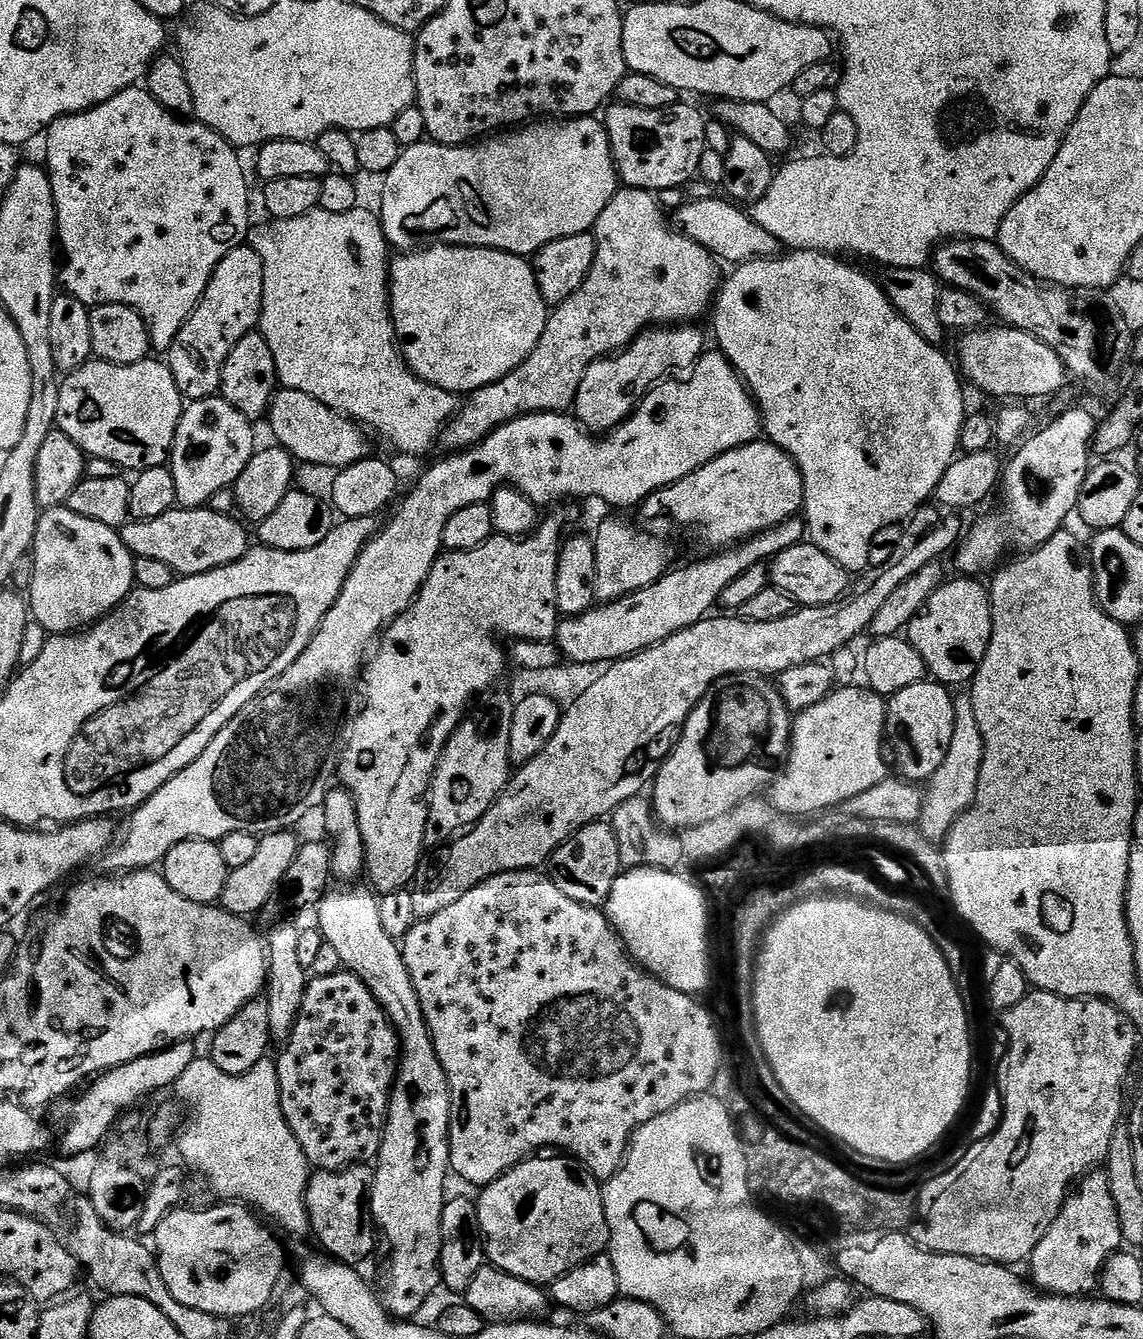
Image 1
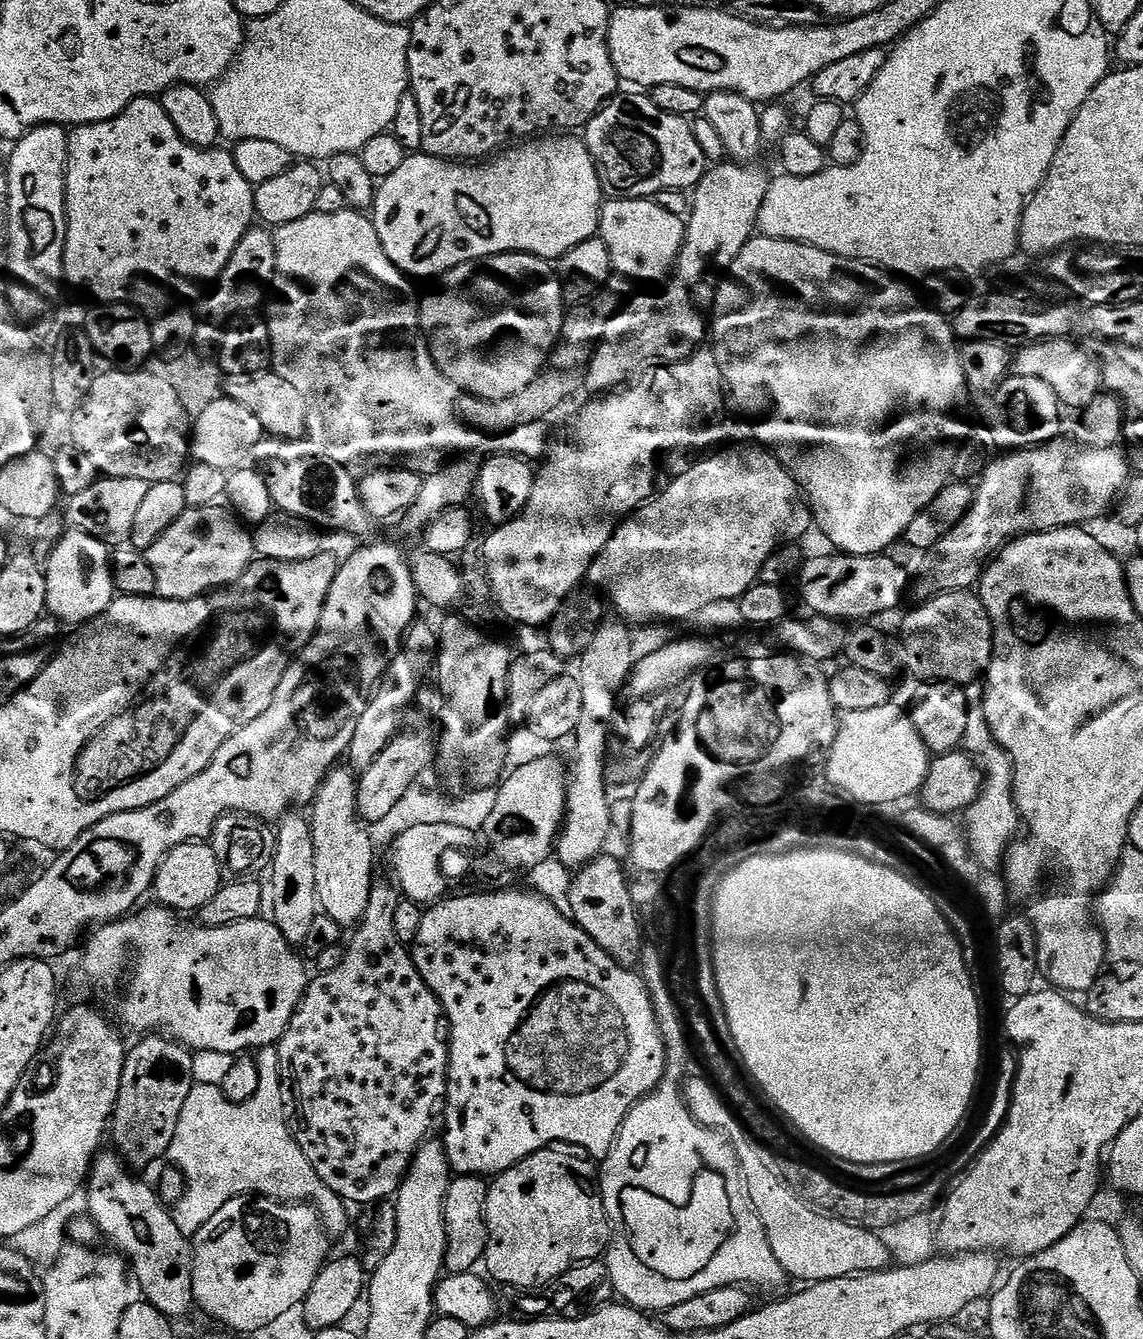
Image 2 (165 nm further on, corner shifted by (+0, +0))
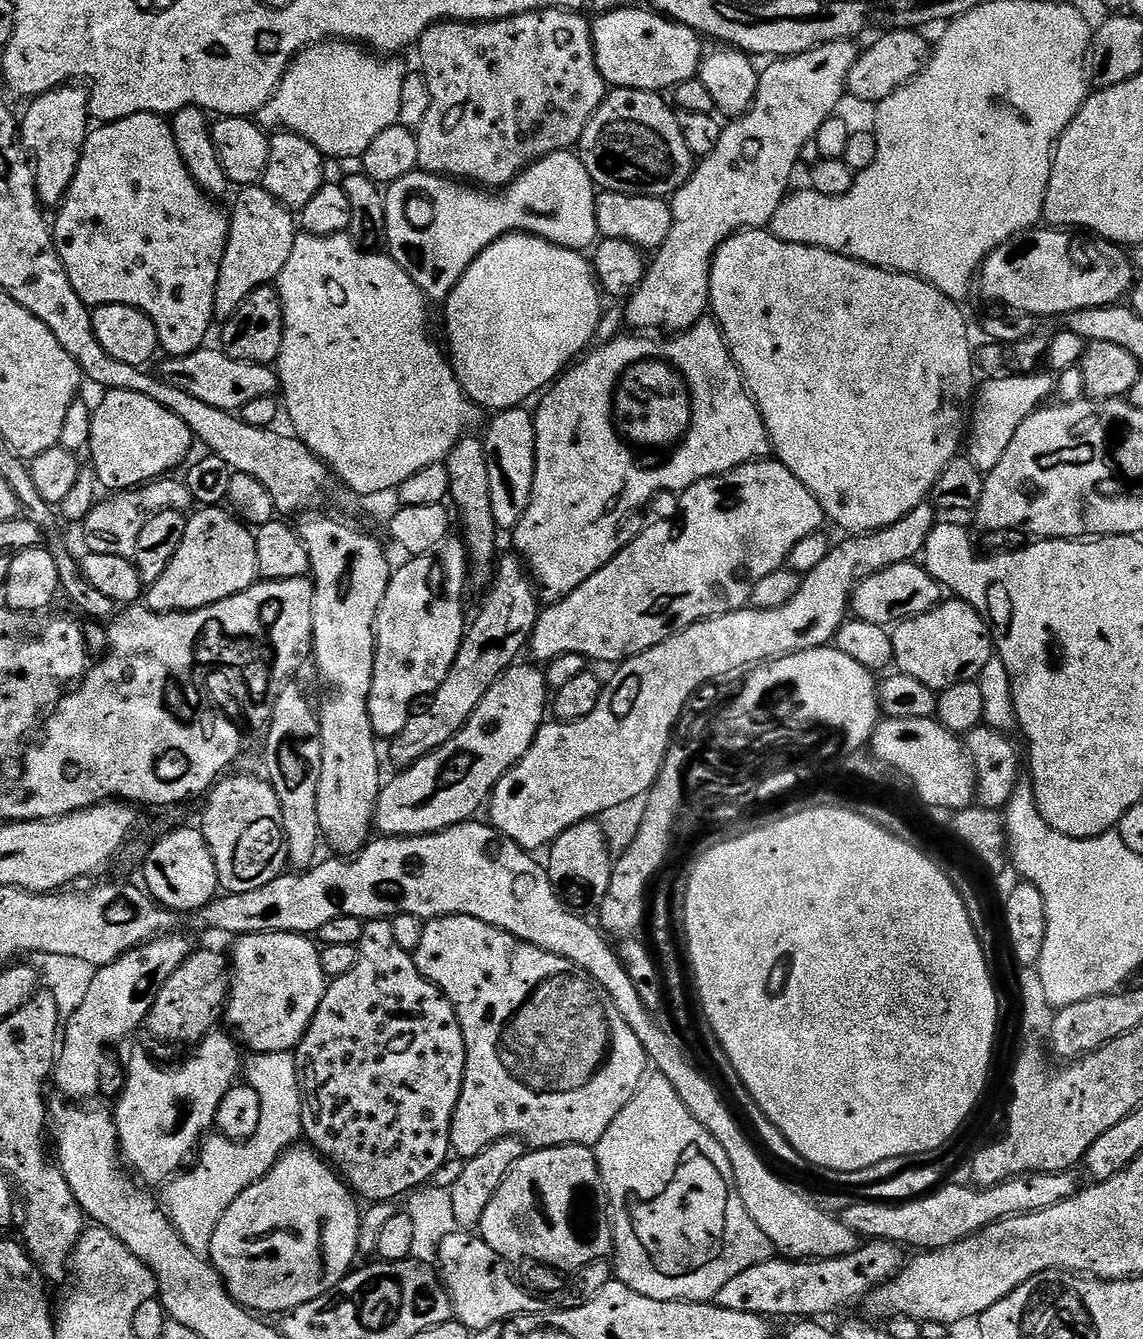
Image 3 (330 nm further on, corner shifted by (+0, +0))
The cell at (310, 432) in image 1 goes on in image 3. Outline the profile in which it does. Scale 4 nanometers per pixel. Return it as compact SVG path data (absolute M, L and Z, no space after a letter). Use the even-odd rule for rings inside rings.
M211 346L191 352L188 356L177 356L165 361L158 371L159 379L198 398L198 402L206 402L206 406L214 406L223 412L235 413L254 402L254 398L272 396L278 388L277 373L269 365L247 364L230 358L223 350L216 349L215 352Z

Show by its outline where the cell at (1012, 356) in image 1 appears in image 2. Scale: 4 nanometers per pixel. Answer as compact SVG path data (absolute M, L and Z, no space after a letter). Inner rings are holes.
M1057 338L1054 340L1039 340L1036 344L1025 344L1020 352L1011 357L1011 371L1017 376L1040 378L1054 390L1061 405L1065 409L1087 408L1094 398L1101 395L1100 365L1094 359L1087 347L1079 348L1072 338Z

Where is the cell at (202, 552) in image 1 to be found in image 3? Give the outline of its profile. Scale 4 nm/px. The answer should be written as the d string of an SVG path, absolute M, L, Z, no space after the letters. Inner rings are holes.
M204 506L196 511L187 517L186 534L182 534L182 543L170 558L170 566L147 589L146 606L151 612L193 612L257 583L258 554L253 529L224 506Z

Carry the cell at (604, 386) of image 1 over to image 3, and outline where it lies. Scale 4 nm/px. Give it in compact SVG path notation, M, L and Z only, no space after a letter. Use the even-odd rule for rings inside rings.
M839 40L838 42L830 42L818 46L814 50L810 50L806 54L798 54L797 56L785 56L776 58L771 61L772 64L768 69L760 72L760 81L758 82L758 90L756 91L756 101L751 108L742 116L735 117L731 122L723 125L724 133L722 138L718 138L718 146L714 149L714 154L703 157L695 165L692 177L683 184L679 190L674 193L670 200L672 210L672 225L670 226L670 234L666 234L666 238L661 242L659 248L655 249L656 256L647 265L642 282L636 287L635 292L627 297L626 307L624 308L624 323L632 330L648 330L644 328L657 328L660 334L679 334L687 332L689 328L695 326L698 321L705 319L706 313L710 308L710 278L712 277L712 259L716 256L716 251L722 247L731 236L735 236L737 232L745 230L764 230L769 227L774 218L774 214L778 210L778 206L784 201L784 197L789 195L788 179L792 176L792 171L796 168L796 163L800 160L800 155L804 152L804 147L809 147L810 142L815 141L818 134L818 126L822 126L822 122L826 122L831 116L837 115L840 99L845 99L846 89L848 86L848 71L850 66L854 66L858 55L857 45L851 40Z

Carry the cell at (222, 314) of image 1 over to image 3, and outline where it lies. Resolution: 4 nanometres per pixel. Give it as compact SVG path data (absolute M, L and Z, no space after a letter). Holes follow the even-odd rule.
M244 186L237 192L240 193L236 196L236 205L230 208L228 241L214 294L215 319L220 322L236 313L254 289L279 281L282 266L286 266L298 235L297 217L263 186Z

